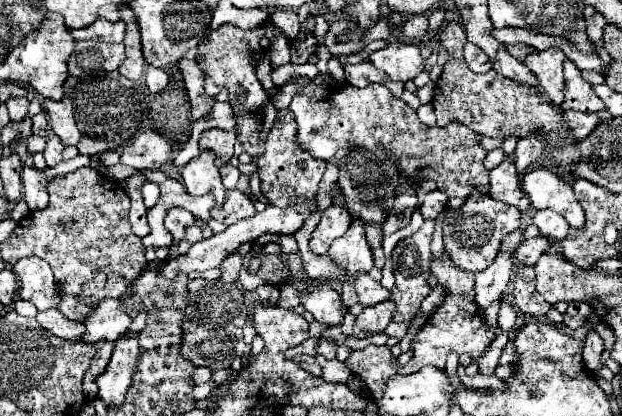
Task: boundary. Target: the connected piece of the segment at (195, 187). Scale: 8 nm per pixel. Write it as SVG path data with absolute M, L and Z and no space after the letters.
M202 150L196 158L192 158L184 170L182 170L182 180L190 196L202 196L202 194L212 194L218 204L222 204L226 198L226 188L222 186L222 178L218 172L218 166L214 164L214 152Z

